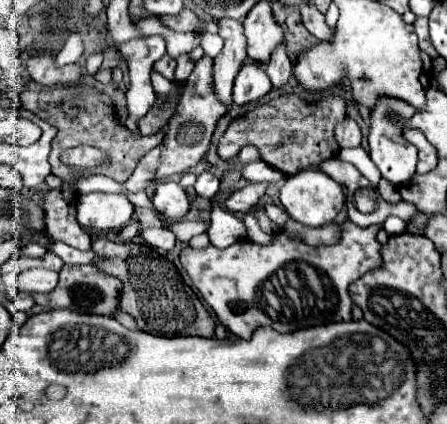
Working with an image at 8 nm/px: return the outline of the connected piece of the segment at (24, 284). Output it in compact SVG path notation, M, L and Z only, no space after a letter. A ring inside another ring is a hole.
M46 269L22 271L16 277L16 287L26 293L48 293L56 287L56 283L58 283L58 273Z

